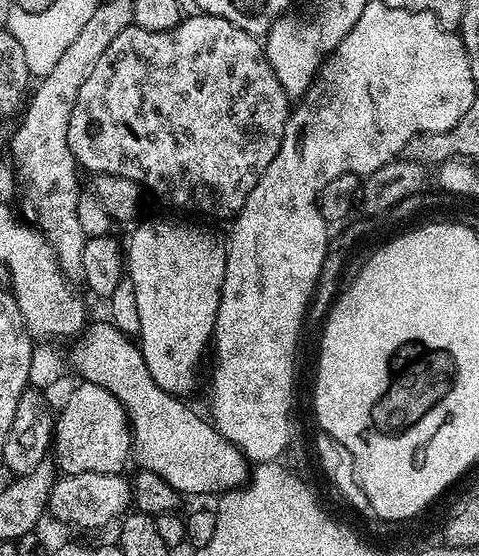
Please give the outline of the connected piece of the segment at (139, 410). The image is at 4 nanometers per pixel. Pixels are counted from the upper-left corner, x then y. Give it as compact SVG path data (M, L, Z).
M90 323L73 346L69 364L81 375L80 379L86 384L103 386L111 390L114 398L125 407L131 429L131 456L137 468L146 468L151 470L151 474L159 474L159 478L166 480L185 498L209 496L212 492L217 492L216 494L232 492L234 488L242 487L248 481L251 475L250 461L245 459L232 442L223 438L219 430L215 430L213 423L206 417L204 420L191 405L184 404L181 401L184 399L180 395L158 386L155 378L151 378L151 370L147 370L147 362L134 339L122 333L113 323Z

